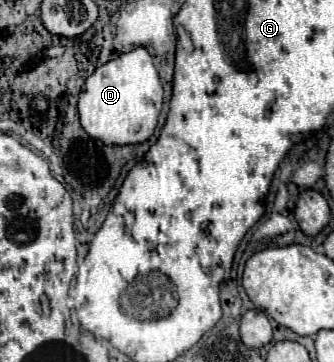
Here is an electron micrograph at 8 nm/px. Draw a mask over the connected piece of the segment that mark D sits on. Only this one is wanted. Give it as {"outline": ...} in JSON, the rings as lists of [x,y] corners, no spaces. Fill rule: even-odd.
{"outline":[[[133,48],[115,60],[99,66],[83,84],[79,94],[79,116],[83,130],[105,144],[141,144],[157,128],[163,106],[163,88],[151,54],[145,48]]]}

